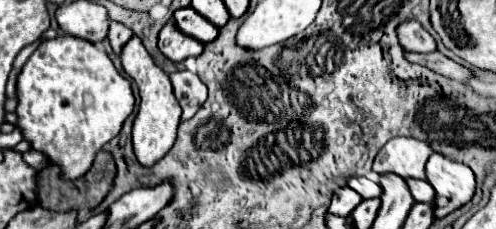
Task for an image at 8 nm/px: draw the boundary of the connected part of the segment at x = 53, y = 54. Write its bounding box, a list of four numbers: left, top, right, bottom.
[16,34,134,180]

